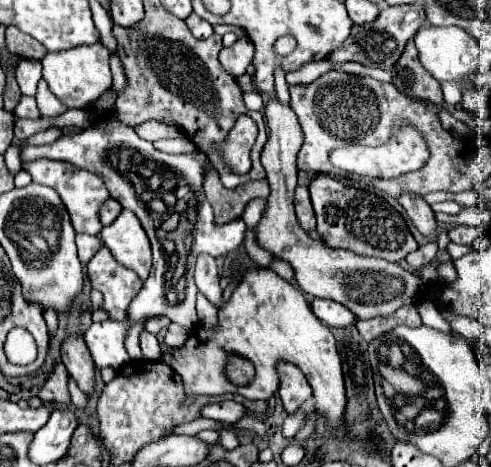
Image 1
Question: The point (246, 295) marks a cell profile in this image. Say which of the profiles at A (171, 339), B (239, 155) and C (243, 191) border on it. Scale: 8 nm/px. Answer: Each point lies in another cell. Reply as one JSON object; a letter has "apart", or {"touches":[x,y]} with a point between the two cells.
{"A":{"touches":[182,344]},"B":"apart","C":"apart"}

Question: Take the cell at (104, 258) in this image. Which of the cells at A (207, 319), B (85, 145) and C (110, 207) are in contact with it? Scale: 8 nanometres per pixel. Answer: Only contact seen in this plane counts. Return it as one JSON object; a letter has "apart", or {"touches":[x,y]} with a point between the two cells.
{"A":"apart","B":{"touches":[127,307]},"C":"apart"}

